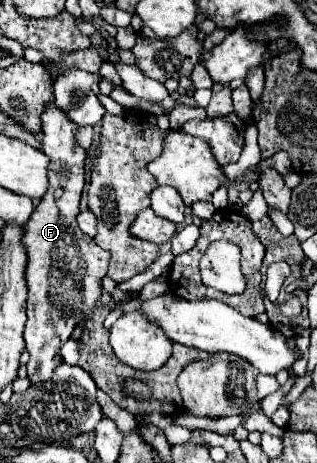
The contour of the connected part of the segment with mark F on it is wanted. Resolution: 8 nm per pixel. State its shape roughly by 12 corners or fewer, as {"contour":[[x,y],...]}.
{"contour":[[42,112],[50,188],[24,224],[28,378],[98,308],[110,254],[78,224],[86,150]]}

